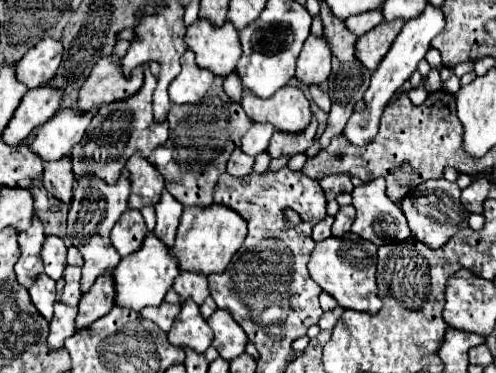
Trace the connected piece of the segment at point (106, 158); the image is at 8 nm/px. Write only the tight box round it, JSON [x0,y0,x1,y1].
[71,67,169,183]

